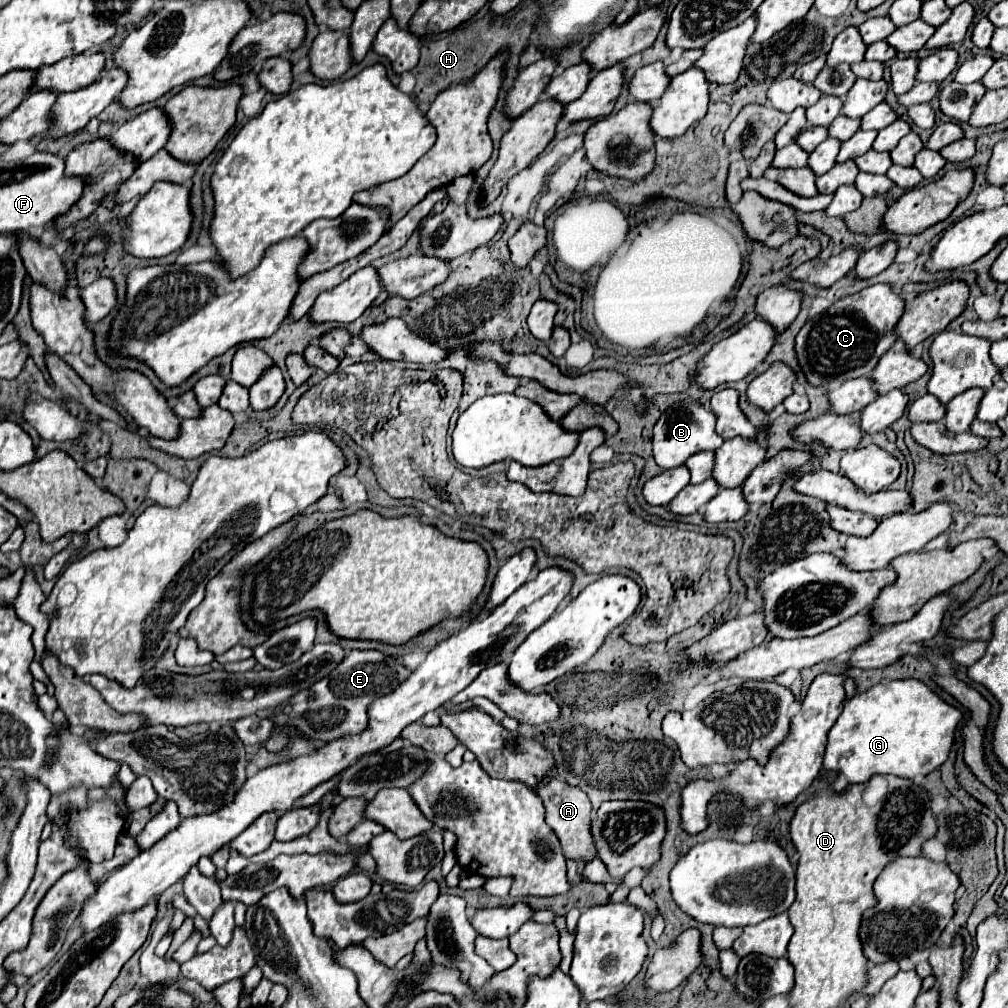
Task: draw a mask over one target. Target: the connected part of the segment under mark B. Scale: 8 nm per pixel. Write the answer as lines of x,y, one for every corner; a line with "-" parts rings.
679,405
661,413
655,429
653,429
653,457
661,469
681,467
693,453
699,451
715,451
723,445
721,437
715,433
717,417
703,405

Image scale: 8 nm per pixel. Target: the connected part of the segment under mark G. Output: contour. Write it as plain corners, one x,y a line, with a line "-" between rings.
905,679
905,681
881,681
871,689
857,693
847,699
837,723
827,733
827,745
823,753
823,769
835,773
831,789
843,793
849,785
867,783
873,775
897,775
911,779
917,773
929,775
945,763
949,749
953,745
953,731
963,723
963,715
953,705
941,701
923,681

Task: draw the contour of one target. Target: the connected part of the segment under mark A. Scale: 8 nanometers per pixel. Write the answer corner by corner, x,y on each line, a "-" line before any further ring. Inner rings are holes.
553,777
547,785
541,785
541,791
537,791
537,795
545,803
547,825
557,833
561,847
563,847
563,855
567,859
581,861
581,863
589,863
593,857
597,857
593,835
591,835
593,809
591,809
587,795
577,787
569,787
567,783
561,783
557,777

